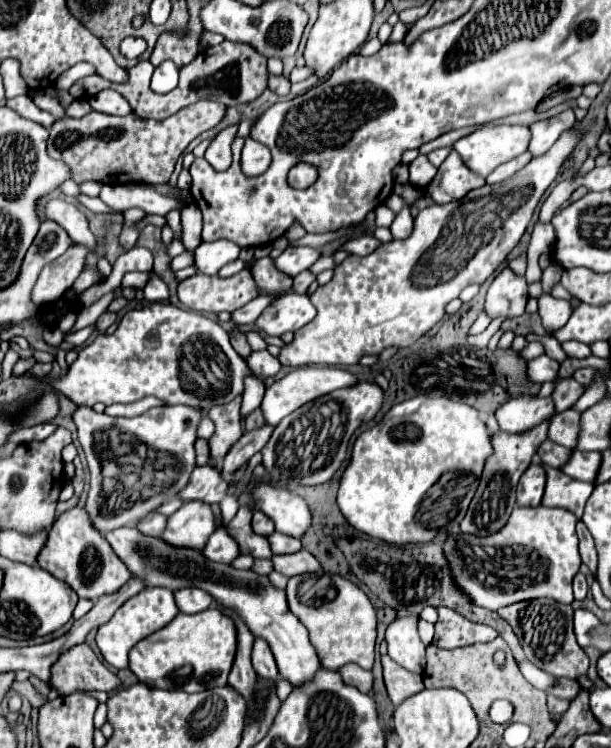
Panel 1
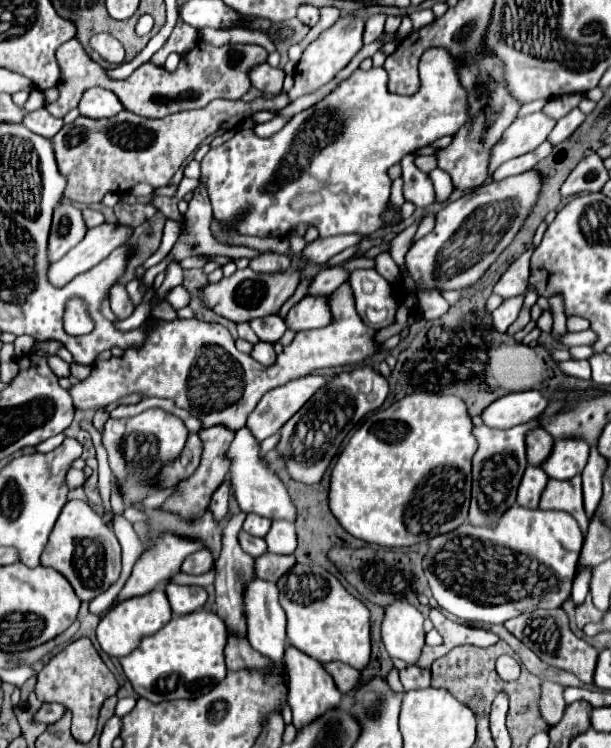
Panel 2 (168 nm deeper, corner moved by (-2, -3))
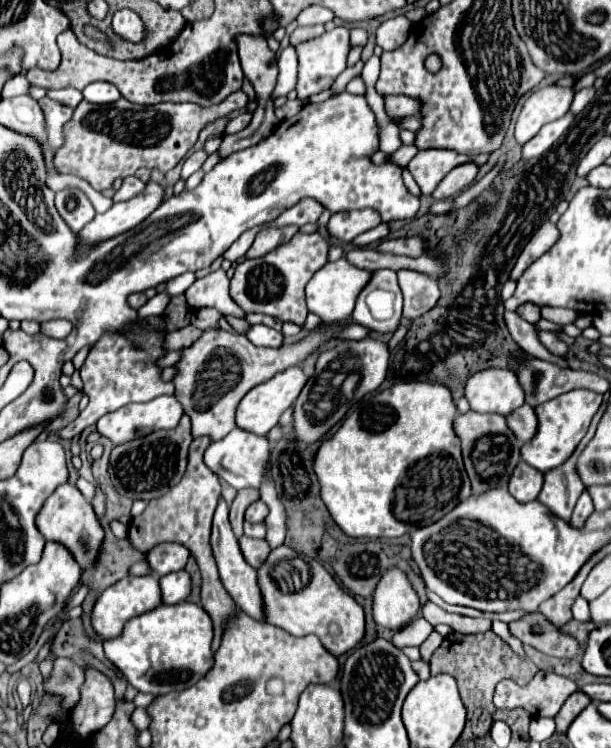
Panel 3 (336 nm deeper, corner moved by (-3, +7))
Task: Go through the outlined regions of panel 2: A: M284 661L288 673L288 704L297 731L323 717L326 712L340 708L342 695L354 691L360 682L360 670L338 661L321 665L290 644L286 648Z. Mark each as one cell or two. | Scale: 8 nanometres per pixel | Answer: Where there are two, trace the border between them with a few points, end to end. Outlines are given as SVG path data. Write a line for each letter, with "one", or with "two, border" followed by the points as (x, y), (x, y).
A: two, border (322, 665), (332, 680), (342, 694)

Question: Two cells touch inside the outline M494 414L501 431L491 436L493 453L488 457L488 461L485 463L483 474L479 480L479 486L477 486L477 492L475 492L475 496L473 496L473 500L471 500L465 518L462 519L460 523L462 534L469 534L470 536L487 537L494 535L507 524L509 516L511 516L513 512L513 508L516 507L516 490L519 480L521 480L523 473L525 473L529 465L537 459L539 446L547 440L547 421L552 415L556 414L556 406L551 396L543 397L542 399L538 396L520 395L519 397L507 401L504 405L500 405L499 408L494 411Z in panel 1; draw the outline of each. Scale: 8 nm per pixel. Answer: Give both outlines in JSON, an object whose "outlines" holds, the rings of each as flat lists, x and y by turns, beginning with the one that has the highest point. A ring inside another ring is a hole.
{"outlines":[[[526,396,515,397,494,411,502,432,523,434,532,432,556,414,552,397]],[[548,422,538,425,532,432,510,434,499,431,491,436,493,453,483,468,477,492,460,523,462,534,487,537,494,535,507,524,509,516,516,507,516,490,525,470,537,459,537,451,548,438]]]}

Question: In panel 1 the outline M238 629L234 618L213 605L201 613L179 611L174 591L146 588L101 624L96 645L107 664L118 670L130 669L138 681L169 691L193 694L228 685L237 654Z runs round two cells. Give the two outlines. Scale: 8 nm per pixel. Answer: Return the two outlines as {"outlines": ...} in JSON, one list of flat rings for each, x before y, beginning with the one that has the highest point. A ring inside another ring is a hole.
{"outlines":[[[146,588,121,607,118,607,113,617,101,624,96,635,96,645,101,651,107,664,118,670,129,669,129,653,131,649,141,640,145,640,149,635,156,633,159,629,169,625,177,614,179,607,175,602,174,591,167,588]],[[213,605,194,614,179,612,169,625,131,649,129,669,138,681,158,689,193,694,226,687,237,654,237,641,238,629,234,618,222,613,220,607]]]}

